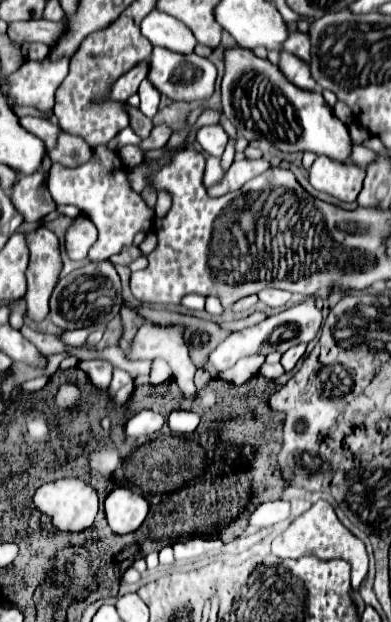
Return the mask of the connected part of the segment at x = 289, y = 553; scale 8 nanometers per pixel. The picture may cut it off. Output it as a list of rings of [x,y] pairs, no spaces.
[[[319,500],[315,502],[307,512],[297,516],[291,526],[273,540],[271,552],[279,558],[301,558],[301,556],[317,556],[319,560],[331,560],[331,558],[343,558],[351,564],[351,584],[355,590],[359,590],[361,582],[367,576],[369,558],[365,552],[365,546],[359,538],[355,538],[335,516],[329,502]]]

